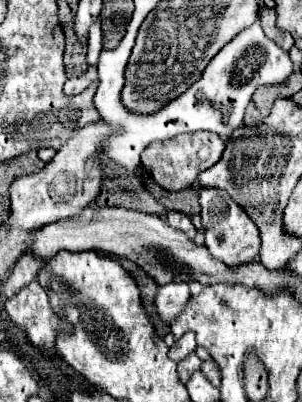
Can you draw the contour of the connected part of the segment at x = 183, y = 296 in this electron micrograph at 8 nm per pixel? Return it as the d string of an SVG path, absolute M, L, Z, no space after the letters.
M188 283L160 285L158 295L156 295L156 309L160 313L160 319L170 323L184 309L188 299L190 299Z

